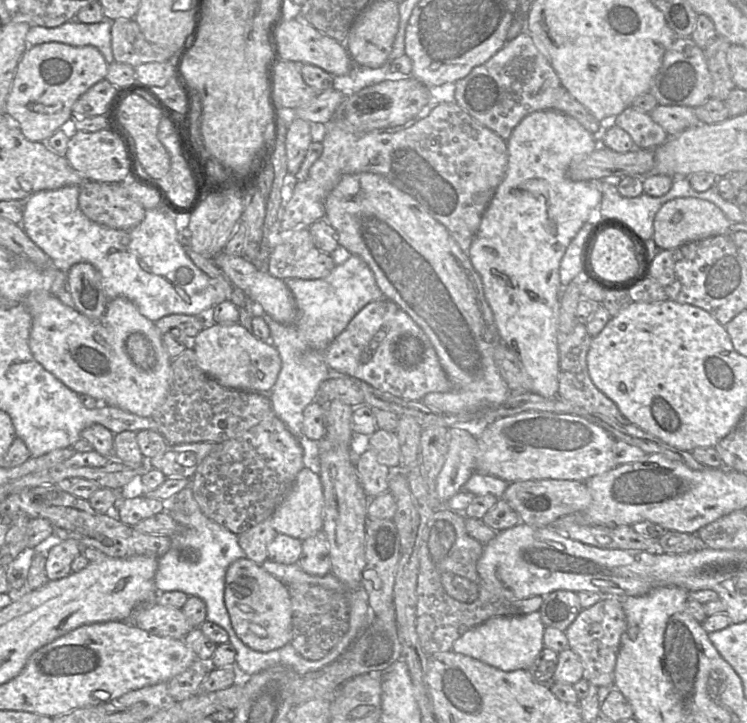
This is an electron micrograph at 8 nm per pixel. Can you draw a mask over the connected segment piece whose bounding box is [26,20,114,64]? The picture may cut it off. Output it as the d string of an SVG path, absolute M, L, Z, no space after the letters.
M69 20L57 27L31 25L26 34L26 41L29 46L45 42L64 43L74 47L91 45L102 53L107 64L114 62L111 48L111 21L109 20L98 23Z

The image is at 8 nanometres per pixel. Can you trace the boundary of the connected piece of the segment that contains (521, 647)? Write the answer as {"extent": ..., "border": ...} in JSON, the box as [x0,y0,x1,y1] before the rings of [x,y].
{"extent":[451,610,544,672],"border":[[[539,610],[527,615],[497,616],[466,631],[451,650],[506,672],[527,670],[544,648],[544,630]]]}

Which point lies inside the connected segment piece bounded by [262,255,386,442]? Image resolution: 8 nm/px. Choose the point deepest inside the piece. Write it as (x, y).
(325, 306)

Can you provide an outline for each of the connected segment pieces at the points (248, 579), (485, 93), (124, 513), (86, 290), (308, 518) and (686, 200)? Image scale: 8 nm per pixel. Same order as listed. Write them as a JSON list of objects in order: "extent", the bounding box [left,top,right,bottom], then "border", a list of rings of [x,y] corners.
[{"extent":[224,558,292,652],"border":[[[242,558],[229,566],[225,578],[224,603],[237,637],[252,650],[270,652],[291,642],[292,608],[288,588],[261,565]]]},{"extent":[455,31,560,141],"border":[[[523,31],[507,41],[488,61],[455,82],[455,103],[506,141],[525,116],[552,108],[554,92],[560,85],[547,58],[536,47],[532,37]]]},{"extent":[115,496,164,527],"border":[[[140,496],[131,499],[121,499],[115,508],[120,521],[131,527],[164,511],[164,503],[160,499]]]},{"extent":[67,263,109,321],"border":[[[77,263],[69,268],[67,282],[74,308],[88,318],[100,321],[109,300],[105,296],[99,271],[90,263]]]},{"extent":[270,466,324,541],"border":[[[304,466],[270,521],[278,534],[304,541],[322,530],[323,512],[324,495],[320,476]]]},{"extent":[653,197,729,250],"border":[[[677,197],[665,202],[657,211],[653,224],[653,240],[662,250],[712,236],[729,233],[729,219],[714,203],[697,197]]]}]

